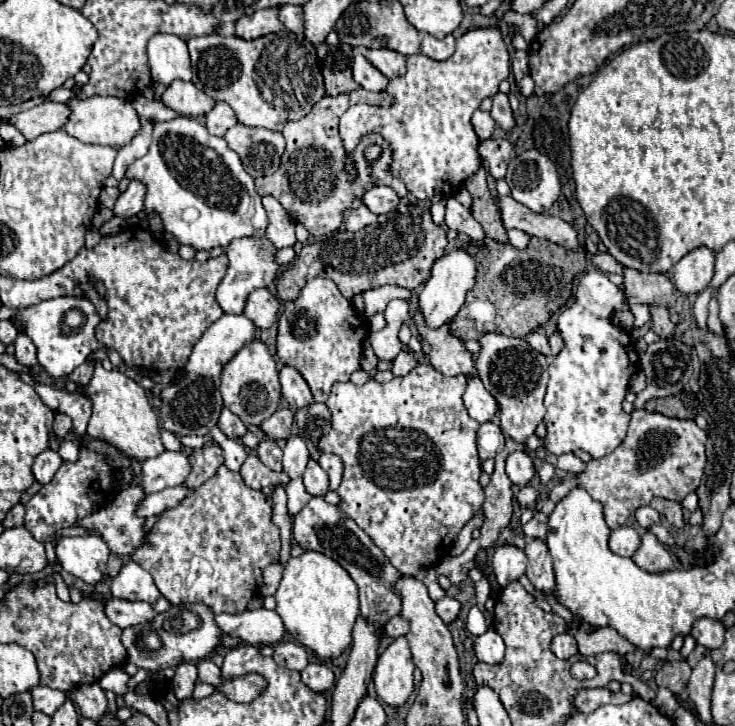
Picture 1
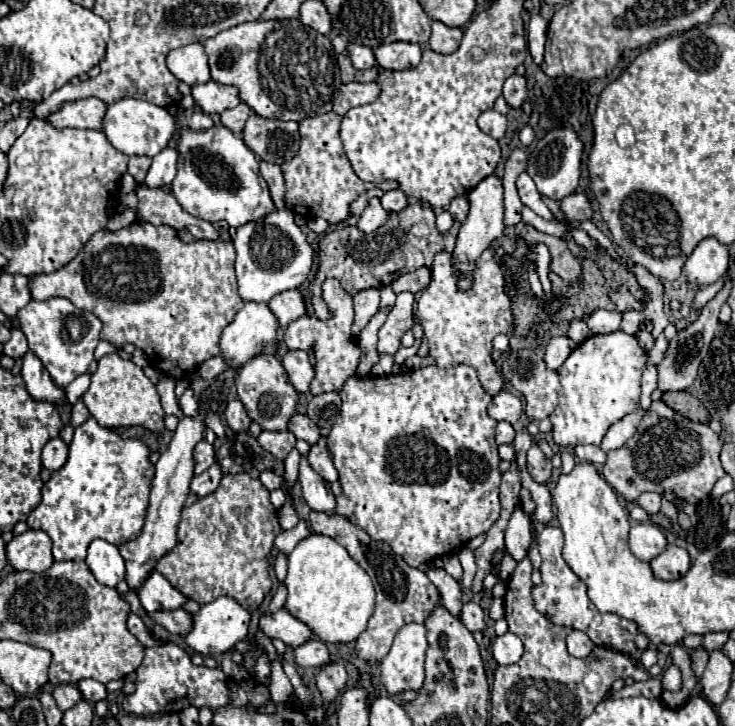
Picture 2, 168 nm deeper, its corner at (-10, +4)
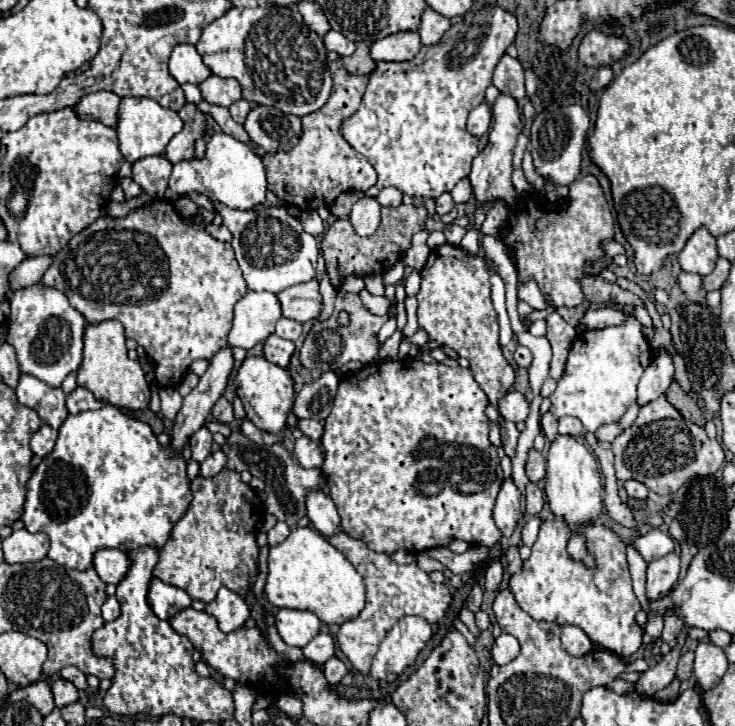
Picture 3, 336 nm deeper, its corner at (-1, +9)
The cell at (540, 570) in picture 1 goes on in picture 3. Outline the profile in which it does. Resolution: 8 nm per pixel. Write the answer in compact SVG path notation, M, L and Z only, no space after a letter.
M563 519L545 521L531 547L531 557L523 561L521 571L511 575L509 589L519 607L535 621L581 627L595 646L625 659L639 651L643 635L643 629L635 621L641 605L631 587L625 543L613 529L607 529L601 523L583 525L579 531L587 537L597 537L597 541L587 539L587 551L595 559L593 567L569 557L567 541L573 535L573 529Z

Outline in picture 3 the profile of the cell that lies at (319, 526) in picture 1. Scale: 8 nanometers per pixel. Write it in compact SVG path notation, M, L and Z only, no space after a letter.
M337 533L337 535L329 537L329 543L333 547L337 547L351 561L351 565L357 569L357 573L365 581L365 589L367 589L365 609L355 619L349 619L339 627L337 641L341 645L341 651L351 661L353 669L357 669L363 675L369 675L371 661L373 661L381 641L385 639L387 631L401 617L419 615L419 617L427 619L429 623L439 623L445 617L445 613L453 601L453 595L449 593L447 585L433 583L429 579L429 575L423 569L419 569L417 563L397 565L387 553L369 551L369 547L365 543L361 543L361 539L353 539L345 533Z

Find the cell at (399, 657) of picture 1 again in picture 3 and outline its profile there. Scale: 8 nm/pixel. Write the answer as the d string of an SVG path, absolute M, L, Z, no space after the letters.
M407 615L387 633L371 665L371 677L387 683L395 681L409 665L415 663L421 649L431 641L433 629L423 617Z

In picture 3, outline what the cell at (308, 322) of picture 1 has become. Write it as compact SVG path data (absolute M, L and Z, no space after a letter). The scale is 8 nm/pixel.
M281 317L277 321L275 335L283 337L283 339L289 339L289 341L297 341L297 337L301 335L301 323L297 323L293 319L287 319L287 317Z

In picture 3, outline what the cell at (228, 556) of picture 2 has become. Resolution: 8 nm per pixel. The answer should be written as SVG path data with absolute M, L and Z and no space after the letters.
M231 469L219 471L209 479L195 477L191 491L193 501L183 519L173 527L169 543L159 551L153 575L163 583L185 589L191 599L205 603L213 601L221 587L245 597L257 573L259 547L255 531L265 513L261 499L249 485L241 483L239 473Z

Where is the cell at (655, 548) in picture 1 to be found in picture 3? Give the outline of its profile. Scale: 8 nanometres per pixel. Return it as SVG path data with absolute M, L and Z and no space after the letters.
M669 553L665 559L651 561L647 567L647 597L651 601L665 597L677 583L677 575L679 575L677 553Z

